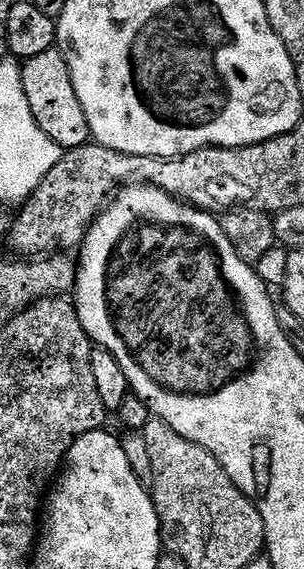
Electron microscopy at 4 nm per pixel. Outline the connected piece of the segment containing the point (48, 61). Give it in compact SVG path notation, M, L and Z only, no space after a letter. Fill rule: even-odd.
M52 50L37 54L37 58L22 61L21 71L25 98L29 98L29 110L33 110L37 126L64 150L88 144L91 140L89 118L85 118L85 110L81 110L81 98L77 98L77 90L73 90L73 78L69 78L69 66L63 53Z

